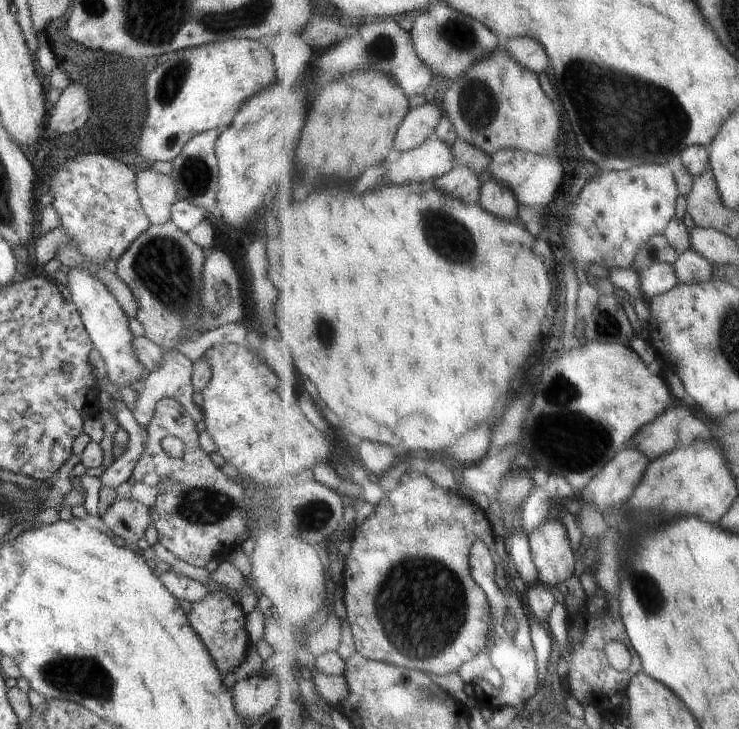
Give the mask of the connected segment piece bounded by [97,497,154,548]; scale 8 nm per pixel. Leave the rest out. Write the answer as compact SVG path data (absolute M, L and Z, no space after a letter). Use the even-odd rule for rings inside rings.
M127 497L116 499L97 522L111 535L124 538L130 547L135 548L153 518L153 511L148 506Z

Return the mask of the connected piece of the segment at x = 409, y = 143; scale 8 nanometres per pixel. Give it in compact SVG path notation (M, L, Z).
M431 98L424 105L412 109L398 131L396 148L401 153L410 152L435 138L436 128L442 124L443 115L444 112Z

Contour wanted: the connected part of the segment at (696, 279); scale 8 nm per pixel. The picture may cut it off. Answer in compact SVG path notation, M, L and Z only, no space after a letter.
M692 247L684 256L679 256L675 267L682 285L710 282L715 277L714 272L716 272L714 262L710 262L708 258L698 254Z

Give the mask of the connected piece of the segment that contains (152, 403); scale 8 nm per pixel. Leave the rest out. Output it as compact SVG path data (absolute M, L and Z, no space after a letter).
M177 350L163 352L162 358L164 358L164 364L158 366L156 370L152 370L152 372L146 373L140 384L133 387L136 390L136 404L134 404L131 412L134 418L136 418L136 422L140 426L147 427L152 418L154 418L154 414L156 414L158 400L162 400L162 398L172 399L178 402L184 408L184 412L196 422L204 421L201 408L196 404L196 400L194 400L196 392L191 383L192 361Z

